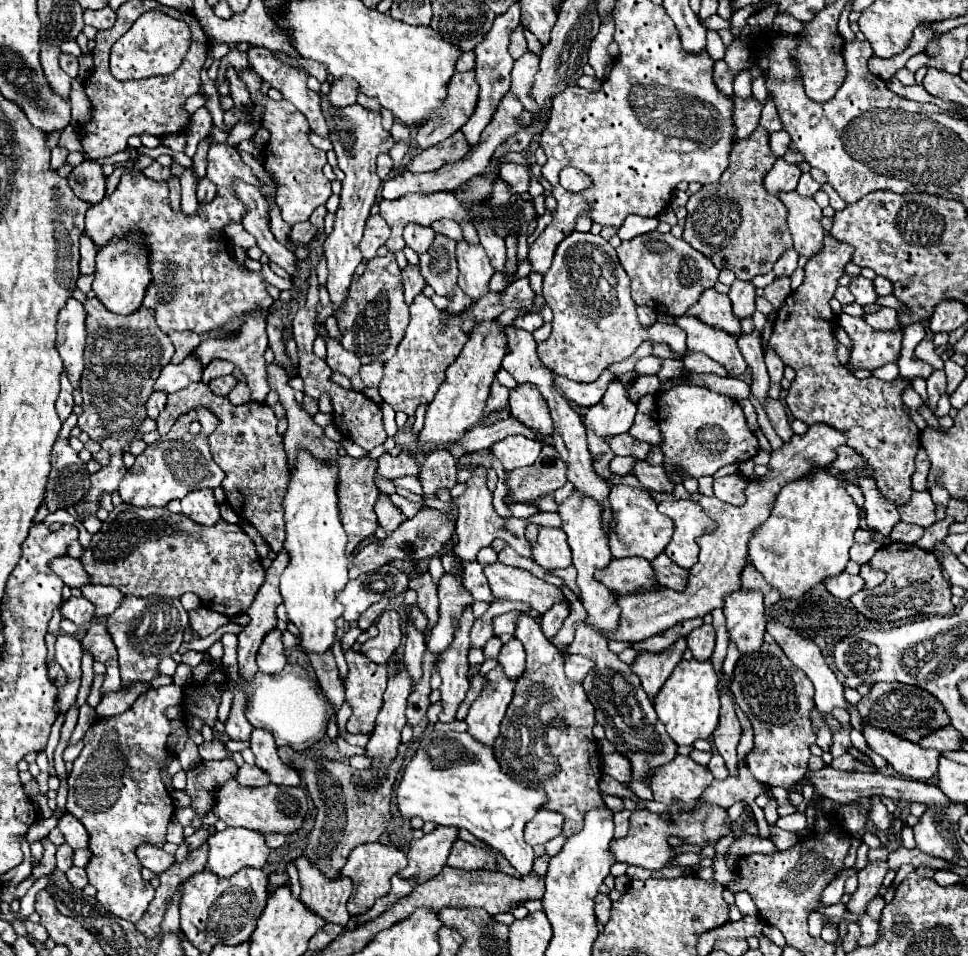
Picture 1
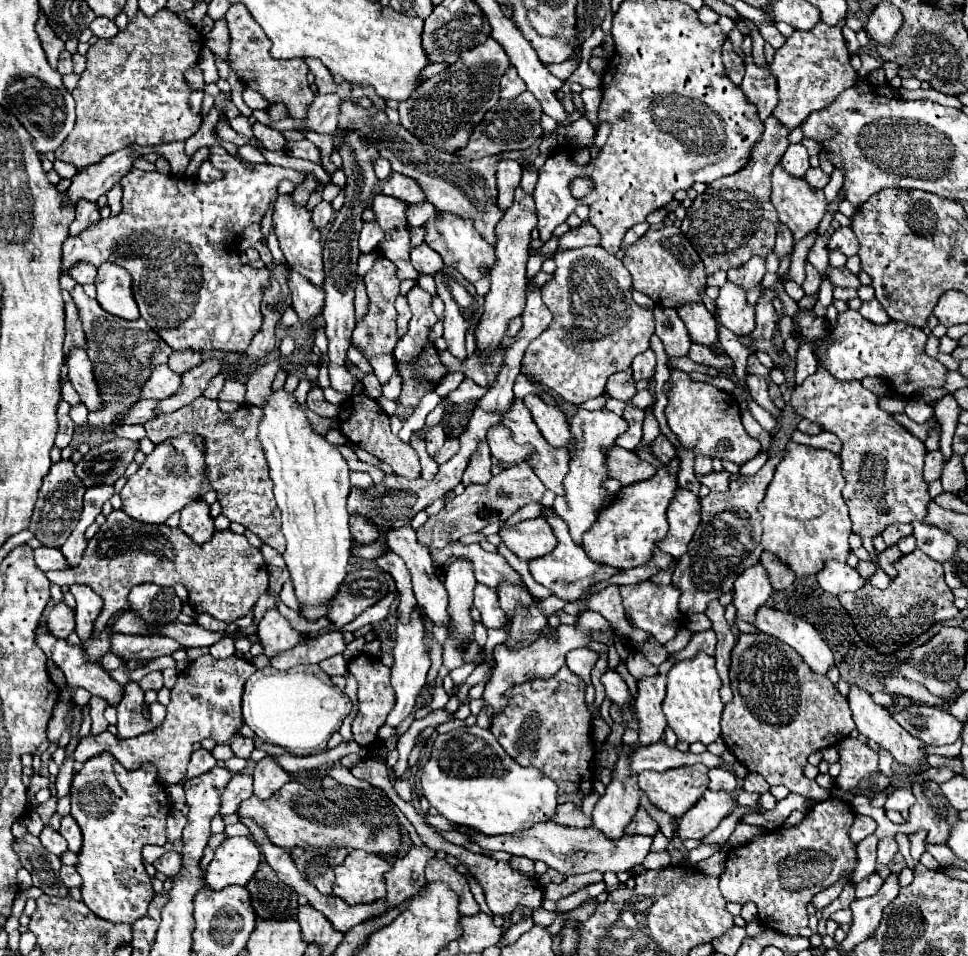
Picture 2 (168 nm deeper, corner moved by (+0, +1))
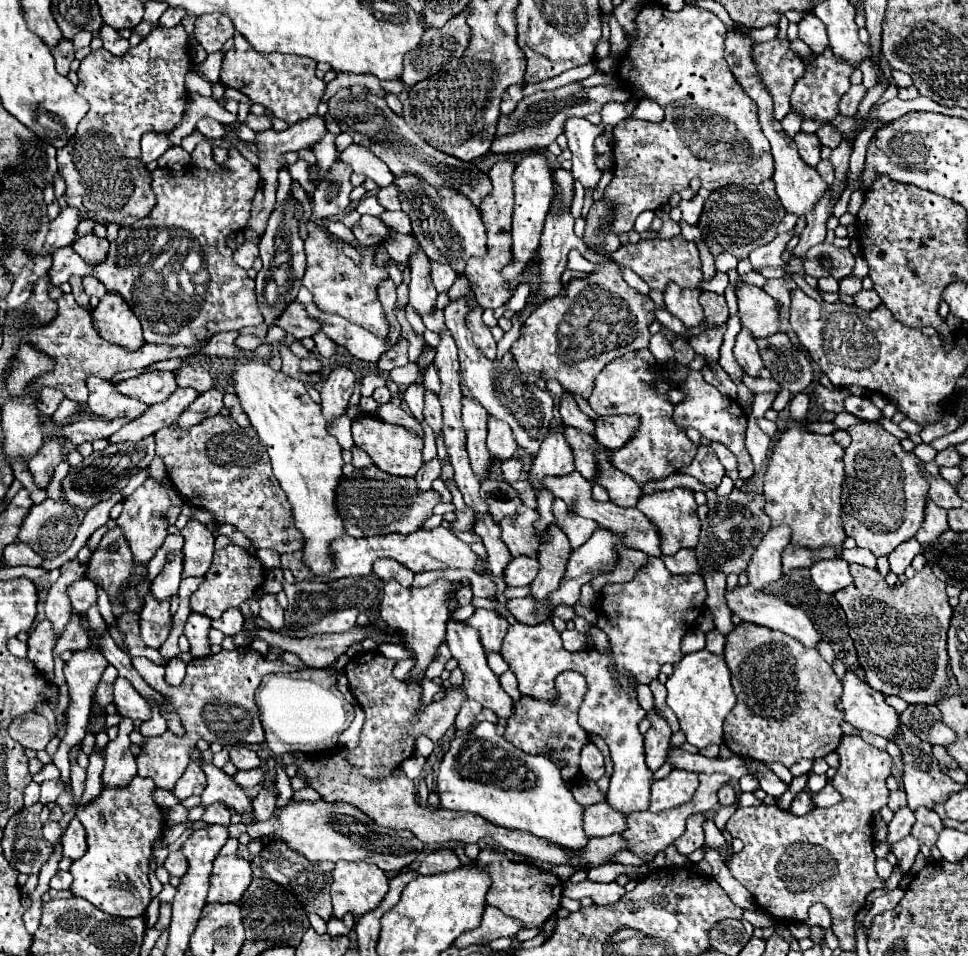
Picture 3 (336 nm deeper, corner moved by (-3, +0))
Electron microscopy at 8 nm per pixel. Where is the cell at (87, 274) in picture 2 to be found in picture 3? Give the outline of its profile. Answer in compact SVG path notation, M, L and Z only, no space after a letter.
M83 277L83 289L87 295L95 295L95 297L103 297L107 293L103 283L95 277Z

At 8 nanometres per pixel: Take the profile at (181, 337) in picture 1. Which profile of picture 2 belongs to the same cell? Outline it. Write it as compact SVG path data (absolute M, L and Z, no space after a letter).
M184 350L184 352L172 352L170 360L168 360L168 366L178 374L186 374L192 366L198 366L202 360L202 354L200 352L192 352L192 350Z

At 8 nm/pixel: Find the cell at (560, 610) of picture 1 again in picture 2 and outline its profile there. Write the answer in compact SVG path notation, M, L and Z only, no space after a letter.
M550 508L546 510L546 520L548 520L548 524L552 526L556 538L558 538L558 546L556 546L550 554L546 554L544 558L534 558L534 560L528 562L528 564L530 564L530 574L534 576L534 580L540 582L540 584L544 584L548 590L552 590L552 594L556 594L556 596L562 598L562 600L574 602L574 600L578 600L578 596L582 594L584 588L588 588L588 586L592 586L594 582L600 582L600 580L604 580L604 578L610 578L610 576L614 576L614 574L618 572L618 570L610 568L610 566L600 566L600 564L592 562L592 560L586 556L586 552L584 552L580 546L576 546L576 542L572 542L570 534L568 534L568 526L566 526L566 524L562 522L562 518L560 518L556 512L552 512Z

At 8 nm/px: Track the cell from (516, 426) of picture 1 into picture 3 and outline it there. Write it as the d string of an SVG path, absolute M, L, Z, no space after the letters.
M439 457L423 463L423 467L419 469L419 475L415 475L417 485L419 485L423 491L431 489L431 483L441 477L441 467L443 467L443 459L439 459Z

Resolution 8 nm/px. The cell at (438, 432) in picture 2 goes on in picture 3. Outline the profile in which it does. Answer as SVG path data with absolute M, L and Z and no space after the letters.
M427 391L425 393L425 421L427 425L433 429L435 437L441 433L441 427L443 427L443 421L441 421L441 403L437 399L437 395L433 391Z

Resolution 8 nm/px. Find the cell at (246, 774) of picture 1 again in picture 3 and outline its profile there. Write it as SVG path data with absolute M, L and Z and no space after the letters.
M217 801L217 803L213 803L213 805L209 805L205 809L205 815L201 819L207 821L207 823L219 823L219 825L225 825L227 827L229 825L229 819L231 819L231 809L229 809L227 803Z

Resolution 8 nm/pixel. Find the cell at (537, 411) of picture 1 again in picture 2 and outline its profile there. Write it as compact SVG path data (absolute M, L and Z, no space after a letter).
M526 396L524 402L530 408L532 418L540 428L542 436L548 440L548 444L556 448L570 448L572 434L568 430L568 422L562 410L556 406L544 404L540 396Z

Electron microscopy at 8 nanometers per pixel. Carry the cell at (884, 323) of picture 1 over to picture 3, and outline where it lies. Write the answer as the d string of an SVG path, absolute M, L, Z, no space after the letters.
M873 289L871 291L859 291L859 295L855 295L853 299L855 299L855 305L863 311L875 311L881 305L881 299Z

